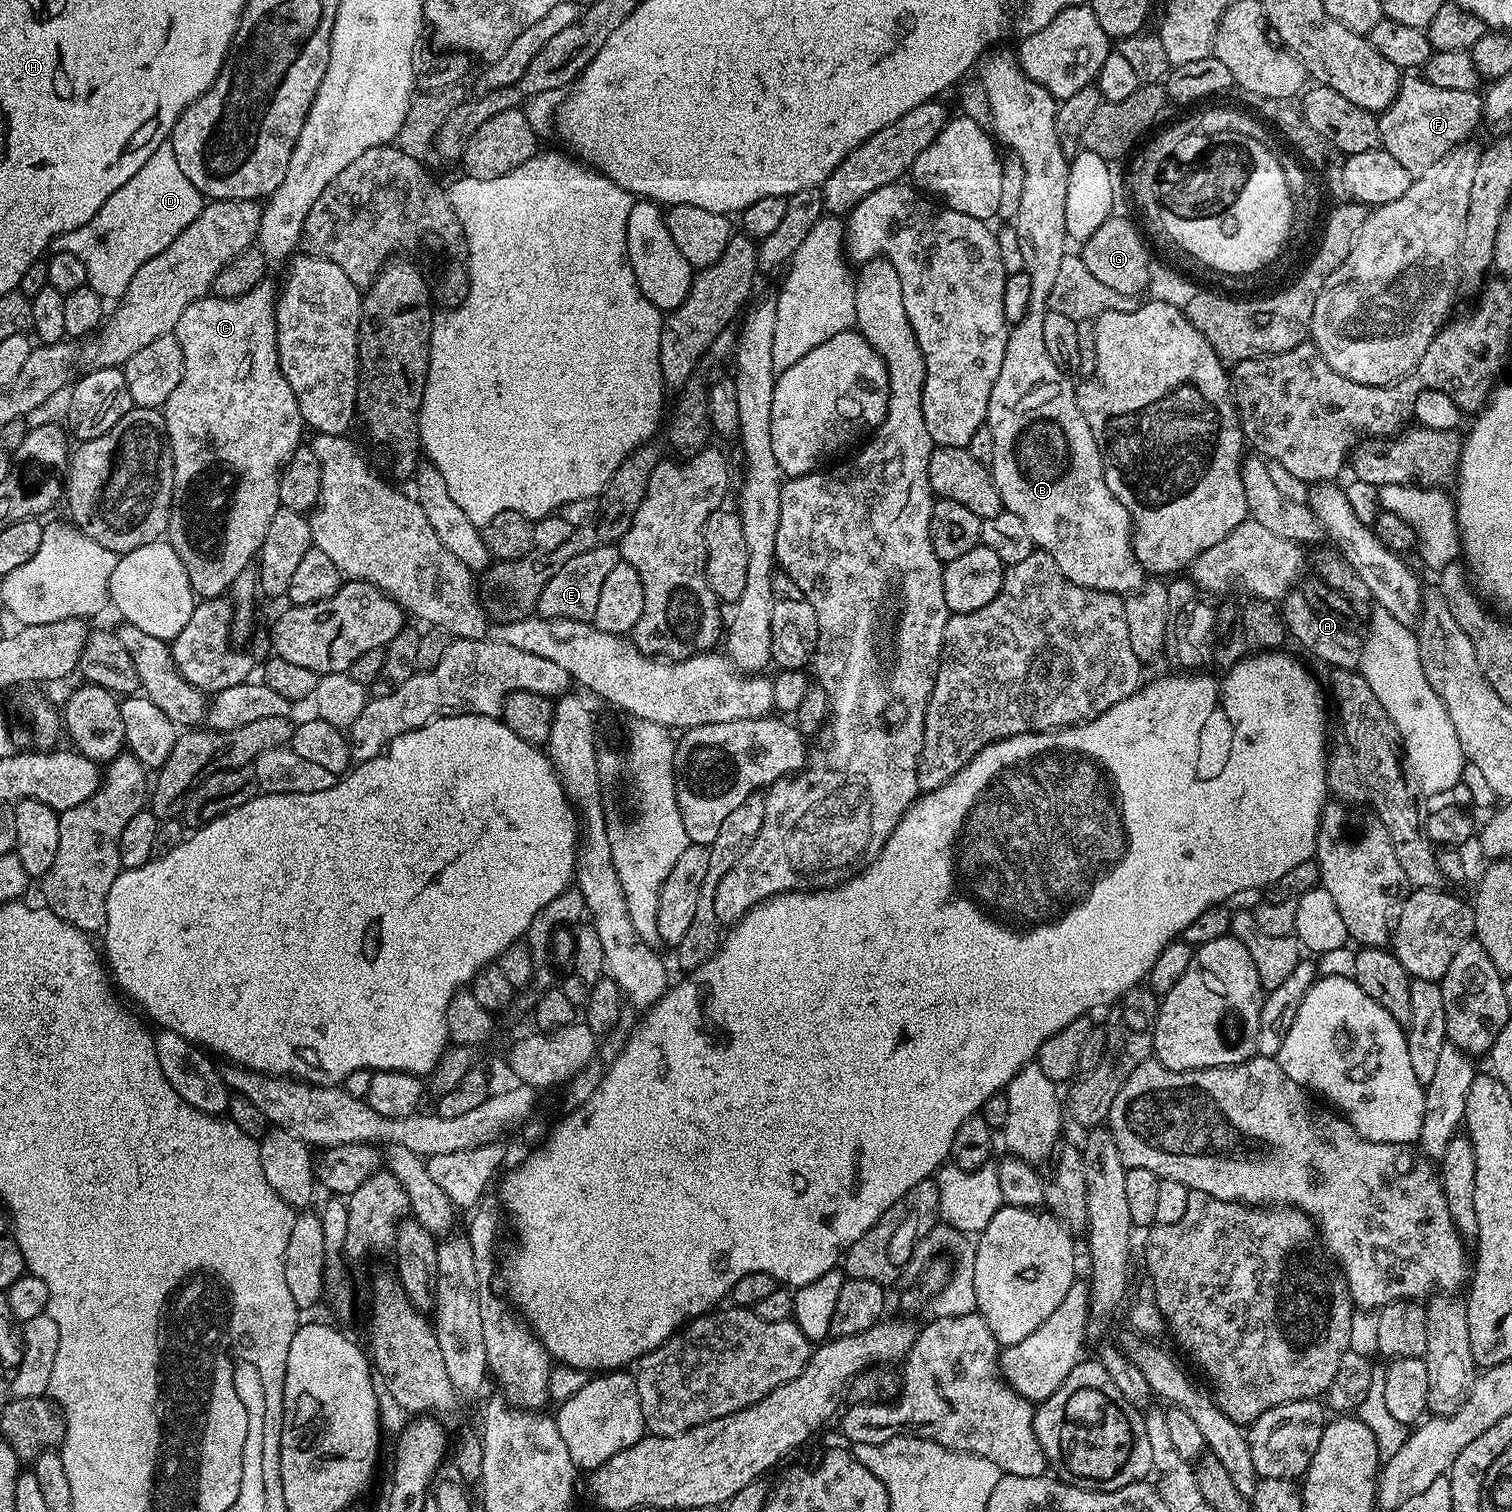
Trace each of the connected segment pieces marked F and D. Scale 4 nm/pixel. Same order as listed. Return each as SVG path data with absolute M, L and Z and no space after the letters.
M1412 74L1409 78L1401 79L1400 89L1394 98L1394 102L1385 112L1379 113L1380 121L1380 143L1384 151L1388 152L1412 177L1418 177L1423 172L1434 166L1444 157L1447 152L1452 152L1459 144L1465 143L1469 139L1468 131L1476 128L1484 116L1484 98L1479 91L1470 90L1442 90L1430 82L1426 82L1419 75Z
M165 142L154 150L154 154L150 154L150 158L146 158L146 166L142 166L142 170L138 170L138 174L134 174L126 186L118 186L118 190L106 198L102 210L98 210L98 214L94 214L86 226L78 226L78 230L57 236L54 248L58 252L78 254L86 266L87 287L104 297L105 301L116 302L126 294L126 286L130 286L130 278L138 274L138 266L146 266L154 254L162 254L162 250L166 250L166 246L170 246L170 242L174 242L174 238L178 238L178 234L182 234L182 230L186 230L186 226L198 218L205 203L205 197L196 189L194 182L182 174L171 143Z

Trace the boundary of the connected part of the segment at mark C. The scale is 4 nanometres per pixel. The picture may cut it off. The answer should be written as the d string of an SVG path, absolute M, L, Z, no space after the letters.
M265 282L254 286L250 294L242 294L242 298L222 298L211 294L204 296L200 300L195 300L186 310L182 310L182 318L178 318L176 331L174 333L176 341L182 346L182 358L184 359L184 373L182 382L174 386L170 398L166 398L163 406L164 421L168 431L168 441L172 451L172 461L174 462L174 490L172 491L171 516L168 519L168 530L166 538L172 545L172 549L182 558L182 566L186 566L186 574L190 578L190 586L197 597L205 600L214 600L223 597L231 589L234 578L238 574L249 569L251 562L257 557L262 542L265 541L267 530L270 528L270 521L274 518L276 509L281 507L280 499L280 473L287 461L292 459L292 455L297 448L301 447L300 440L306 433L306 425L302 414L298 410L298 398L294 398L294 390L290 390L290 382L280 369L278 362L278 346L276 345L276 301L278 299L278 288Z

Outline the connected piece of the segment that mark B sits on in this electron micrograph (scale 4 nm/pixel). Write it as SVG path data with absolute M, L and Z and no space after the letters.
M1000 50L985 51L984 55L977 60L974 72L982 82L982 86L986 86L986 94L990 97L990 110L994 114L991 131L994 133L995 139L1001 145L1004 143L1009 148L1007 151L1020 159L1022 170L1026 174L1026 183L1022 190L1022 202L1018 205L1018 214L1014 221L1014 227L1017 232L1019 249L1022 252L1023 272L1030 274L1030 302L1028 303L1028 309L1022 318L1022 322L1011 325L1008 341L1006 342L1006 358L1002 358L1002 370L998 370L998 378L994 382L994 390L990 390L990 406L988 407L986 427L990 430L990 434L994 434L994 458L990 465L992 481L998 486L1000 501L1003 507L1009 512L1018 514L1018 518L1022 518L1022 523L1026 525L1026 530L1030 530L1030 538L1033 545L1041 552L1048 552L1050 558L1054 558L1058 570L1066 579L1083 588L1093 588L1099 592L1131 594L1139 590L1144 585L1146 579L1145 570L1138 562L1138 558L1132 549L1132 533L1134 531L1132 518L1129 516L1126 506L1122 506L1122 502L1118 502L1118 498L1114 498L1114 494L1110 494L1110 486L1106 486L1098 442L1094 442L1094 434L1090 434L1090 426L1086 426L1086 418L1082 414L1082 410L1078 410L1078 406L1076 405L1076 388L1074 384L1068 381L1071 379L1062 370L1058 370L1058 366L1054 366L1054 361L1050 359L1050 353L1046 350L1046 341L1042 335L1042 318L1048 308L1050 290L1054 290L1054 282L1058 279L1058 269L1062 266L1062 258L1069 255L1070 252L1070 248L1068 248L1068 246L1070 247L1070 239L1066 230L1066 194L1070 160L1058 142L1058 130L1054 130L1058 100L1048 93L1042 85L1036 81L1032 81L1023 72L1017 57L1011 51L1010 53L996 51Z

